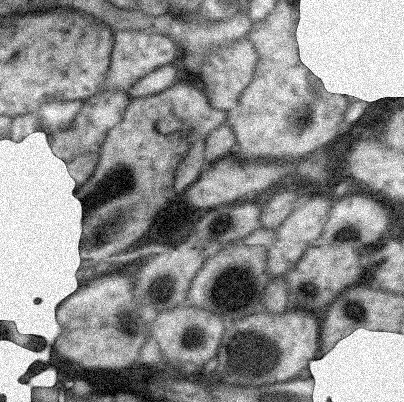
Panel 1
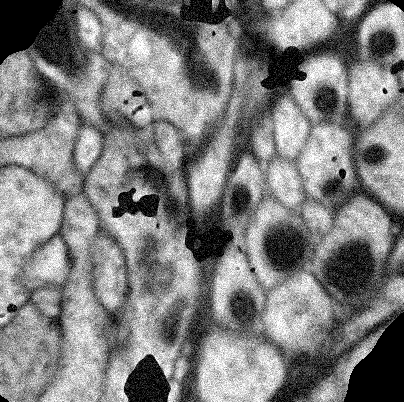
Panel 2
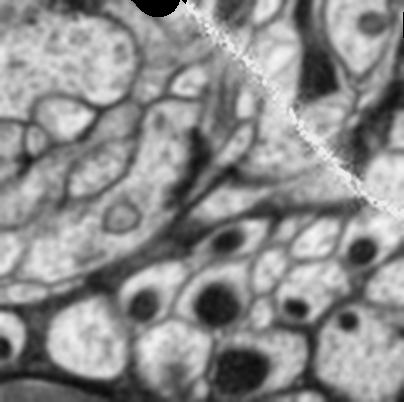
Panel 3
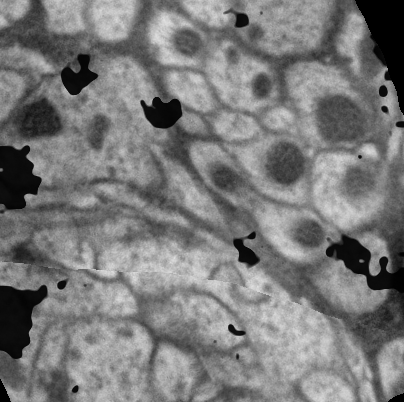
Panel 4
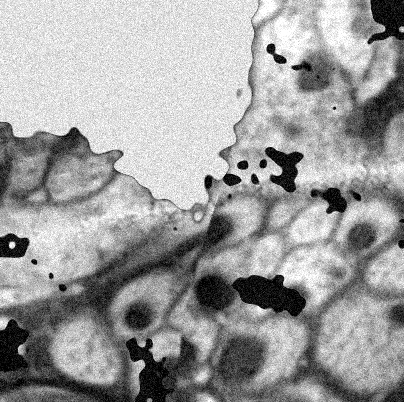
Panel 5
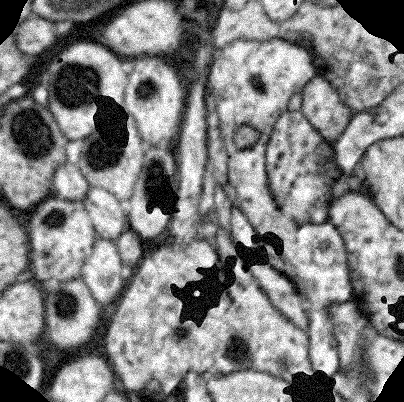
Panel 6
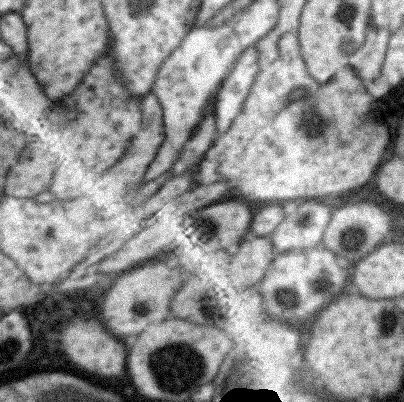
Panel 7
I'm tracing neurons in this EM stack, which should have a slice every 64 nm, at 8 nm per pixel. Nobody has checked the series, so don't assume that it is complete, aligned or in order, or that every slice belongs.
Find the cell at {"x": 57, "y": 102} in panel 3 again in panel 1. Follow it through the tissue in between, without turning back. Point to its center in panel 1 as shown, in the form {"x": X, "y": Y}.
{"x": 60, "y": 116}

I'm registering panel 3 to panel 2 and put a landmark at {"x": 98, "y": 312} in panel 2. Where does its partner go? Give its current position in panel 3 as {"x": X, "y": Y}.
{"x": 59, "y": 188}

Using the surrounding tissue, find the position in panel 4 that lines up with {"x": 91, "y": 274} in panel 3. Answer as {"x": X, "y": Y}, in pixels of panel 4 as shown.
{"x": 290, "y": 291}

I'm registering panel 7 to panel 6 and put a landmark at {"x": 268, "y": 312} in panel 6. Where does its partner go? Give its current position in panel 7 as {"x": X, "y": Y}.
{"x": 256, "y": 88}

